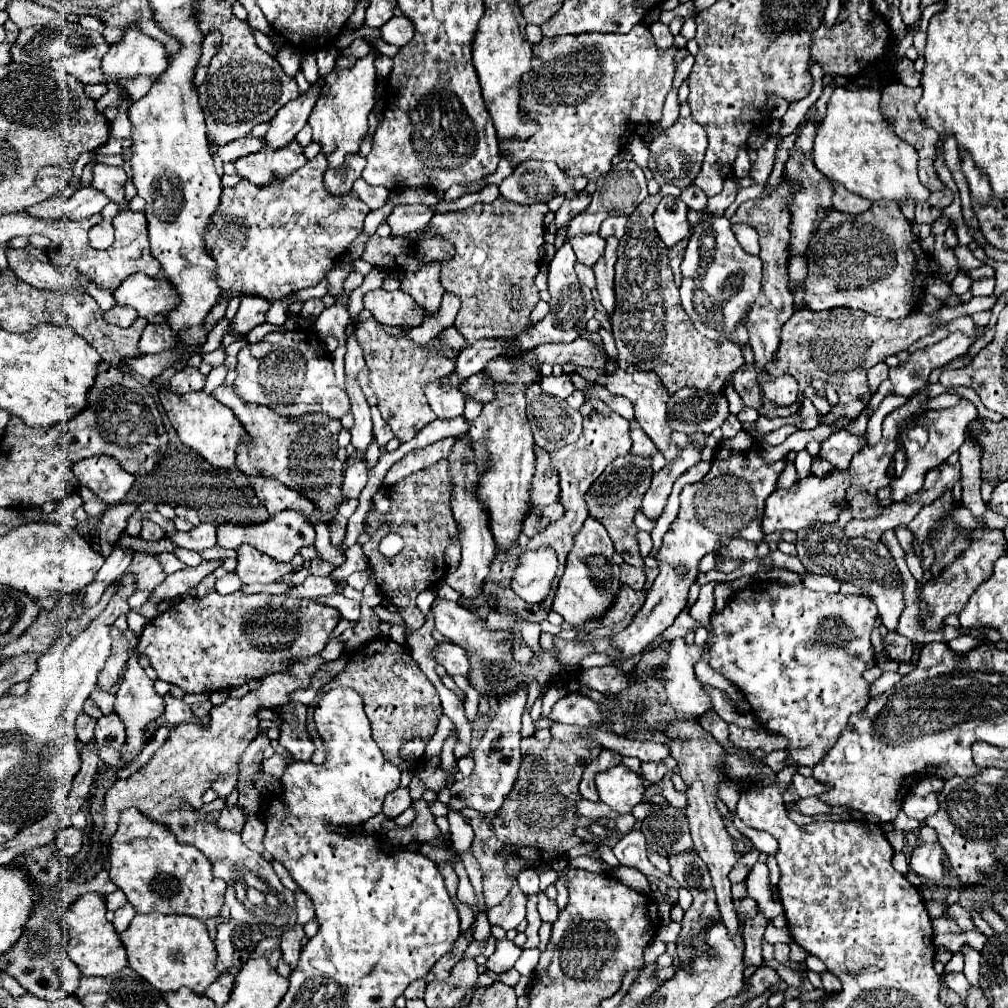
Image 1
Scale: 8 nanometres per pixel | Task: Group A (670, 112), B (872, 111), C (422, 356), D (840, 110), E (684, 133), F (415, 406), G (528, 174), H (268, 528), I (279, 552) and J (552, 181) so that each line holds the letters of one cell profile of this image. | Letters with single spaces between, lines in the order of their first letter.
A
B D
C F
E
G J
H I

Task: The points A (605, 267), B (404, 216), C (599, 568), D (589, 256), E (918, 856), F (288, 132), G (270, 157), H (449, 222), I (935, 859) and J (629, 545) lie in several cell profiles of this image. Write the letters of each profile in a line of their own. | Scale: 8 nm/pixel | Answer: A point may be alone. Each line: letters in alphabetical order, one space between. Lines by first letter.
A
B
C
D
E I
F
G
H
J

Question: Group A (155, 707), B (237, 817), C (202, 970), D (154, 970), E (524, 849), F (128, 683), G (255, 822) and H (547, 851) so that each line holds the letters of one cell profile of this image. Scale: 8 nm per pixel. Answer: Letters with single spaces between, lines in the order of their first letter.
A F
B
C D
E H
G

